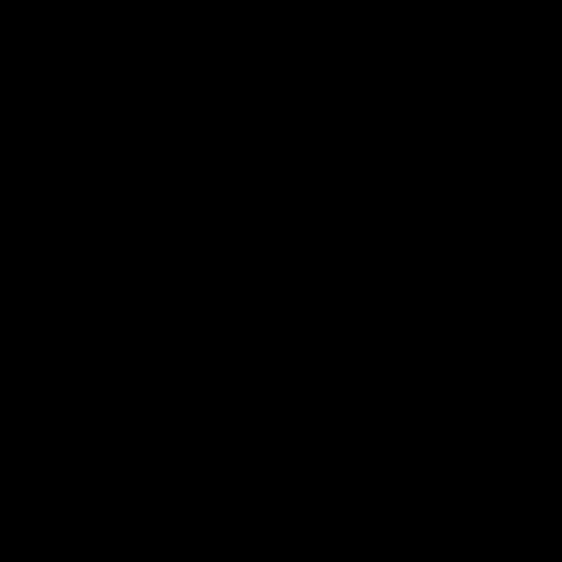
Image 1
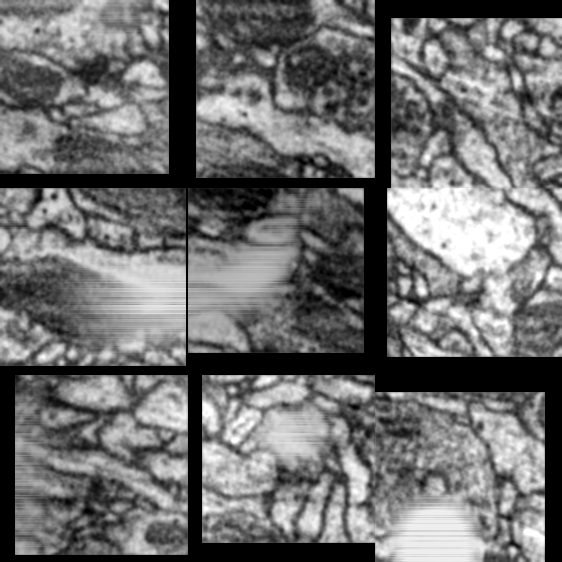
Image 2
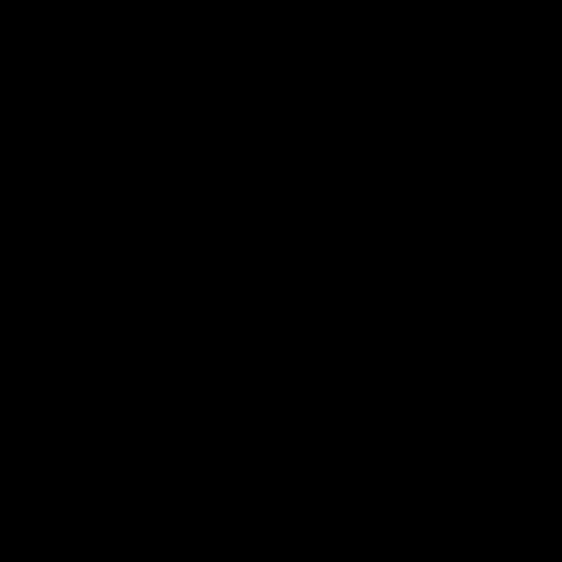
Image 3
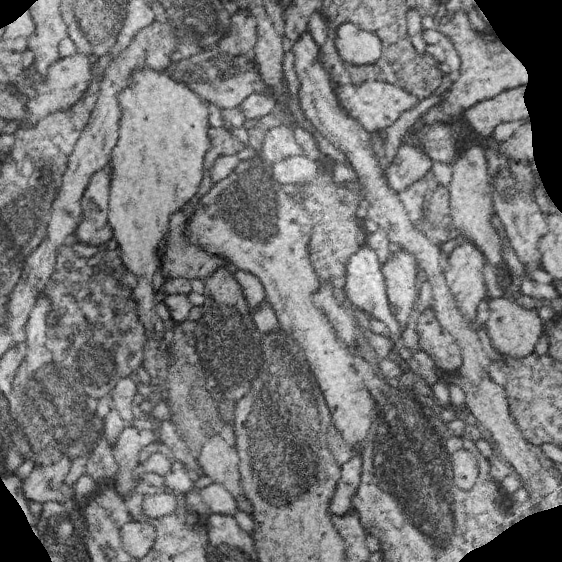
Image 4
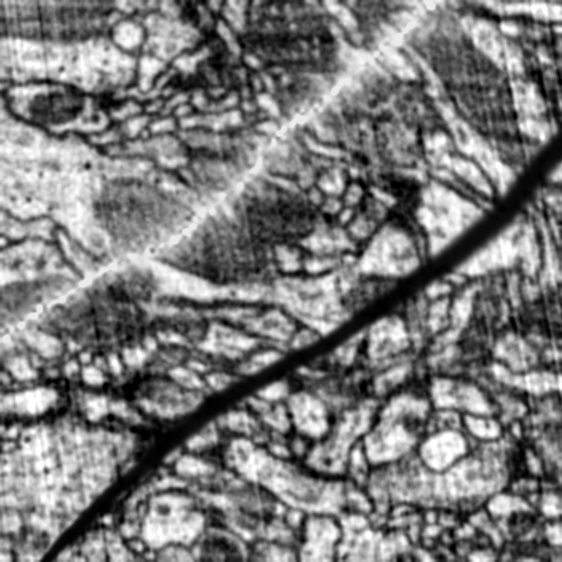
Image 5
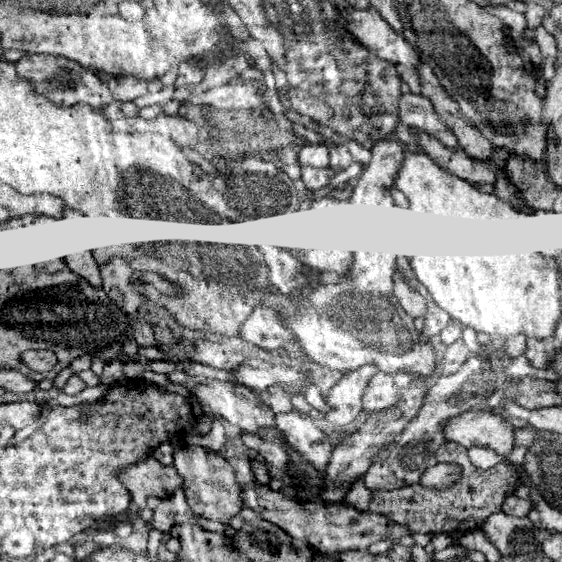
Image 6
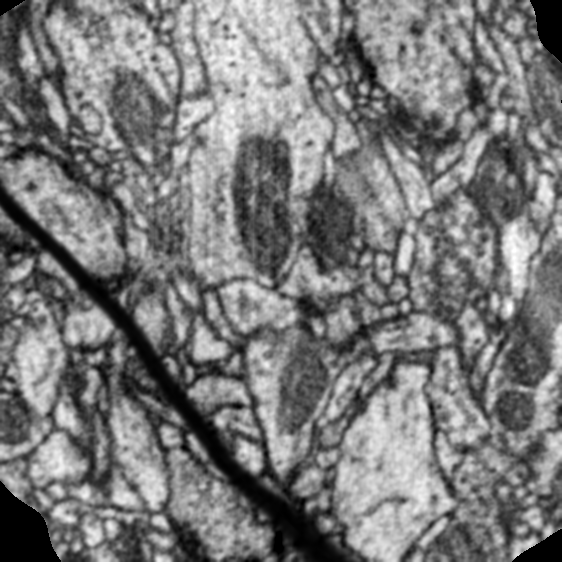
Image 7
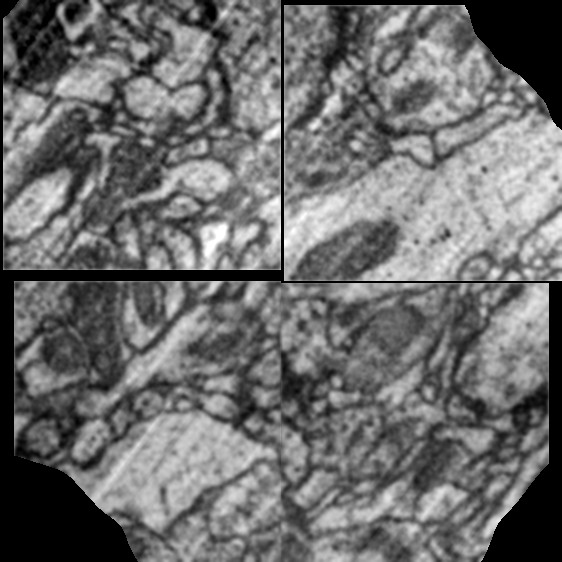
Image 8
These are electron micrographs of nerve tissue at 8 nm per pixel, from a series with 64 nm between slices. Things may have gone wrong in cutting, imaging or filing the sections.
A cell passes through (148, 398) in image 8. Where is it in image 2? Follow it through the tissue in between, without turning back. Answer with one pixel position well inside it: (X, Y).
(456, 339)

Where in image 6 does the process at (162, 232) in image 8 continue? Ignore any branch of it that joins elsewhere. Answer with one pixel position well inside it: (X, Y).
(345, 398)

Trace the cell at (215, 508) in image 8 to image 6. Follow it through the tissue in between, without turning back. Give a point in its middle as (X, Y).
(458, 163)

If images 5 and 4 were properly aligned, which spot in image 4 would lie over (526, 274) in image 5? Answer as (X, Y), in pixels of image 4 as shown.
(169, 50)

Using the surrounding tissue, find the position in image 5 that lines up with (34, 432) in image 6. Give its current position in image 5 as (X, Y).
(48, 423)

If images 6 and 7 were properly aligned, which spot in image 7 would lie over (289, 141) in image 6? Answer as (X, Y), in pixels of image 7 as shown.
(382, 233)

